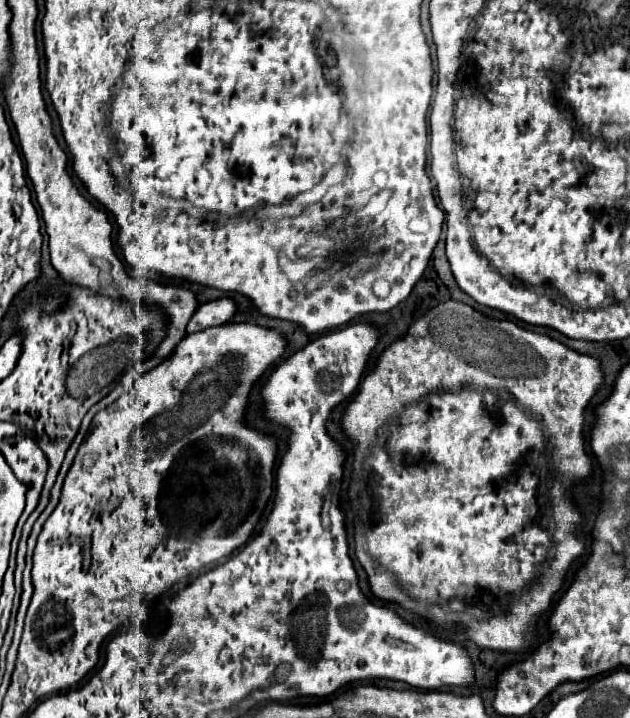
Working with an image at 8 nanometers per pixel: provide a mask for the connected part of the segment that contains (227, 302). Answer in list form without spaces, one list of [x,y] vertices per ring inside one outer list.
[[[228,297],[210,301],[210,303],[202,303],[198,305],[198,309],[194,311],[194,317],[190,319],[186,333],[194,333],[194,331],[204,331],[208,327],[218,327],[224,325],[232,315],[236,313],[236,303]]]

